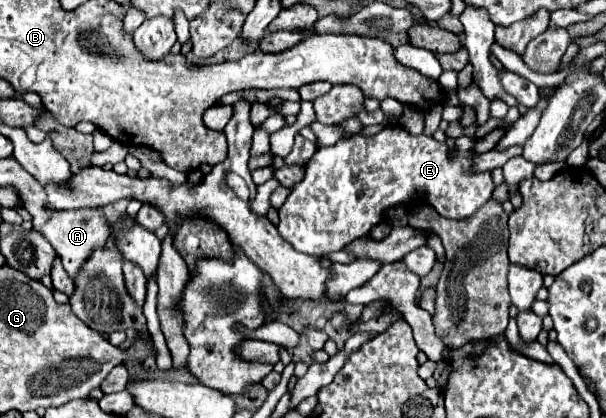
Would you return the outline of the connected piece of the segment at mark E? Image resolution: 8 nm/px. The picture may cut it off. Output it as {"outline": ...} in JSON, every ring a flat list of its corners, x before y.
{"outline":[[398,124,386,126,376,136,352,136,348,140,338,140,334,146,322,146,316,150,316,154,306,162,304,170,306,176,302,182,292,186,290,196,282,204,280,212,280,224,278,232,284,240,288,240,298,252,310,254,310,256,324,256,328,252,342,250,344,244,368,236,370,228,384,220,386,210,392,206,408,206,414,196,424,196,430,206,436,208,436,212,444,218,462,220,480,206,484,206,492,196,492,178,490,174,472,174,468,170,468,162,472,162,474,154,470,154,474,140,472,138,458,138,456,140,456,154,448,158,448,146,426,136,412,136,408,130,404,130]]}

